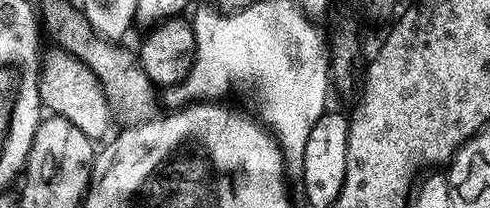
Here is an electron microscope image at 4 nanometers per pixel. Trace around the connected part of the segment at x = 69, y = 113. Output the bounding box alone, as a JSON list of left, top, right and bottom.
[37,47,112,141]

